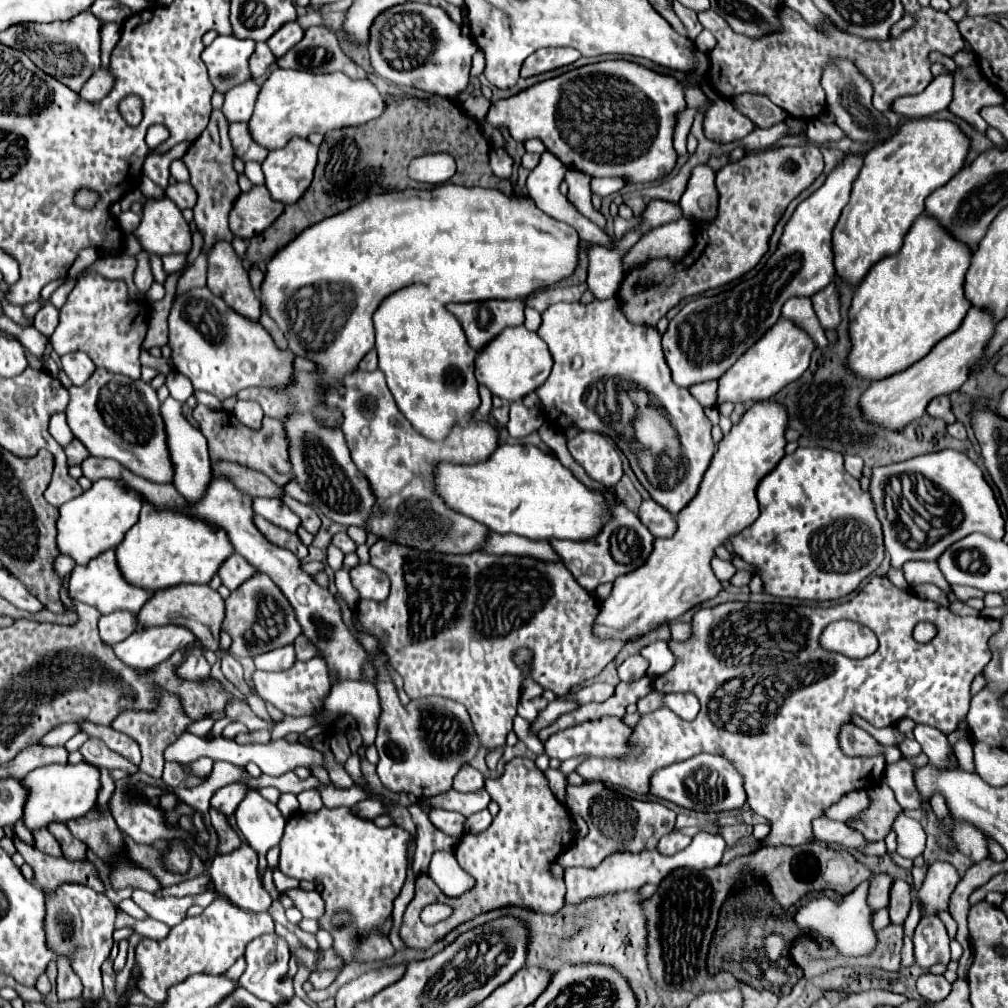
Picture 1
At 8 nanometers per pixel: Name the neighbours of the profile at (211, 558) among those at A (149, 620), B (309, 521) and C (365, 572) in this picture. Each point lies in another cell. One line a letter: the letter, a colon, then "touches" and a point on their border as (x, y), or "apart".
A: touches (180, 584)
B: apart
C: apart

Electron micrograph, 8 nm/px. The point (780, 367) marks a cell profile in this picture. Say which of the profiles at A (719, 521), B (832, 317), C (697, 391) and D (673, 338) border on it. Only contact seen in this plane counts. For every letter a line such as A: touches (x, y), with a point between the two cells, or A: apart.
A: touches (761, 400)
B: apart
C: touches (715, 392)
D: touches (747, 349)

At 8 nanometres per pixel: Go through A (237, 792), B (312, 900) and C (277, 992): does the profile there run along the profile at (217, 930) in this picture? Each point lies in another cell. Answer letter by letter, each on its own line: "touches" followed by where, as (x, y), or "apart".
A: apart
B: apart
C: touches (256, 938)

